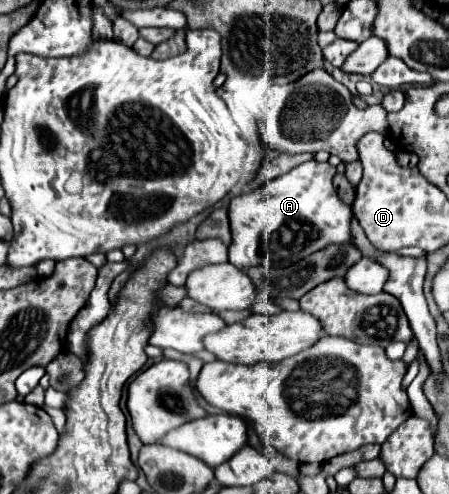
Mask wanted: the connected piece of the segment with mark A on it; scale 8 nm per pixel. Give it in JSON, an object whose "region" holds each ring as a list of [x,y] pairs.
{"region":[[[307,161],[267,185],[231,199],[231,247],[229,263],[235,267],[289,267],[303,257],[327,247],[329,243],[351,241],[351,207],[333,189],[335,167],[329,163]]]}

